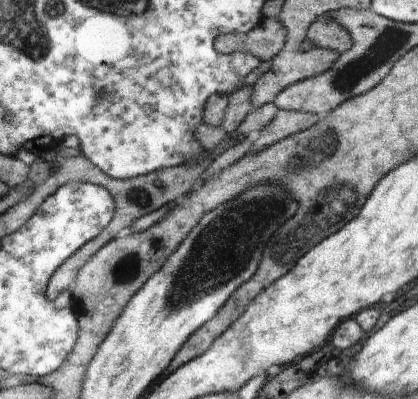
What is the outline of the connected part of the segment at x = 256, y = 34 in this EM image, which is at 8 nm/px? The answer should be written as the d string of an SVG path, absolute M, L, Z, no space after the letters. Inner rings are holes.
M270 15L246 34L244 44L248 53L266 60L274 55L276 47L284 42L286 34L285 26L274 15Z

